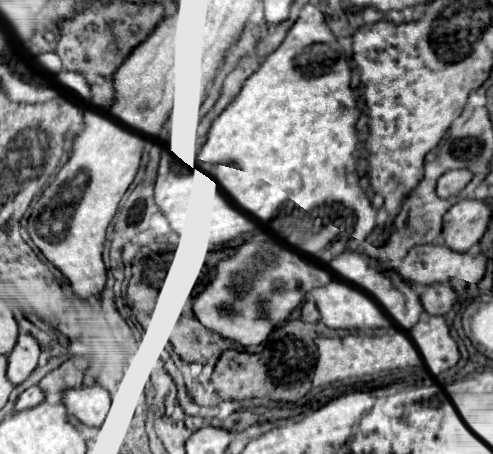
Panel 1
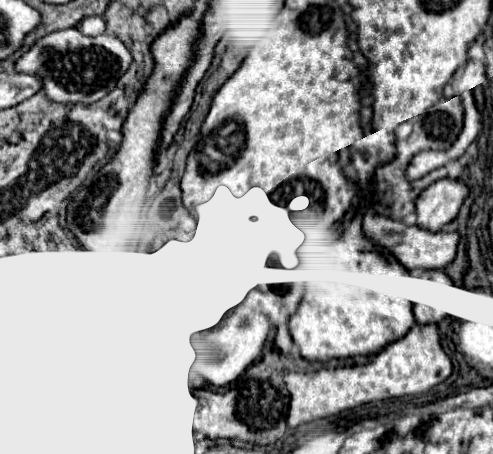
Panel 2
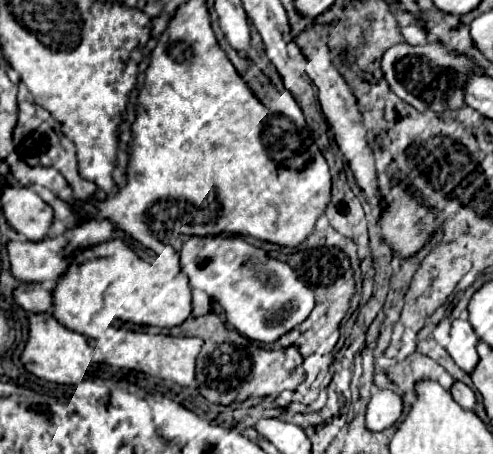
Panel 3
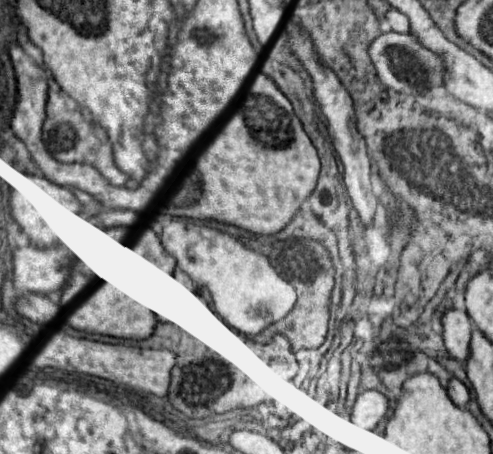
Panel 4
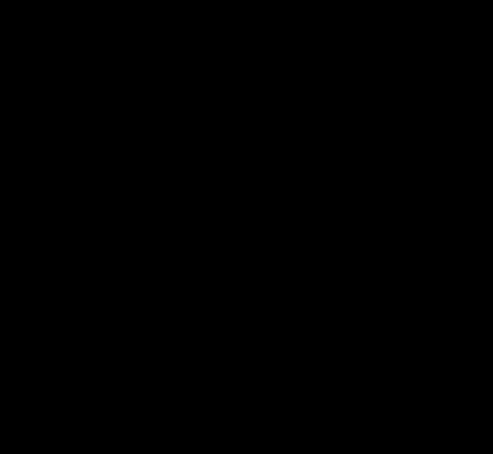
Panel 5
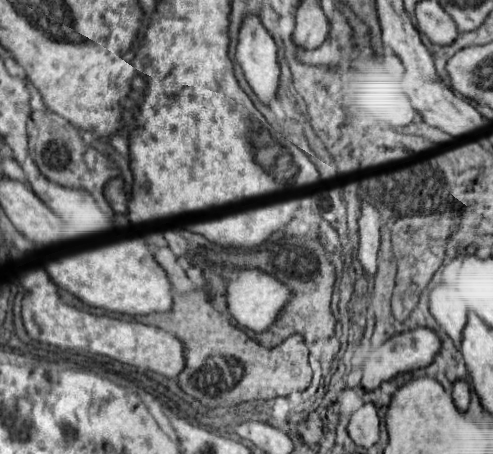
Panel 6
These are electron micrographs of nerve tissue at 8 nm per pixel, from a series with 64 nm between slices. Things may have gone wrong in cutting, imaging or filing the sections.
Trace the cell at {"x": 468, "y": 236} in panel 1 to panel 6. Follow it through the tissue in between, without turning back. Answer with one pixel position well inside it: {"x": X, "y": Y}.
{"x": 39, "y": 224}

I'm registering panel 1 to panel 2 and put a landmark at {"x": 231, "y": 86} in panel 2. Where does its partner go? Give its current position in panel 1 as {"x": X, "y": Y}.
{"x": 231, "y": 119}

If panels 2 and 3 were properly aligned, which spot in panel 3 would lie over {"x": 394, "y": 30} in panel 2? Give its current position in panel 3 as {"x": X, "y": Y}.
{"x": 106, "y": 70}

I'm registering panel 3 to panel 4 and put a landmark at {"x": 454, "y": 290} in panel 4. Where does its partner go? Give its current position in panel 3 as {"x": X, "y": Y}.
{"x": 460, "y": 294}

